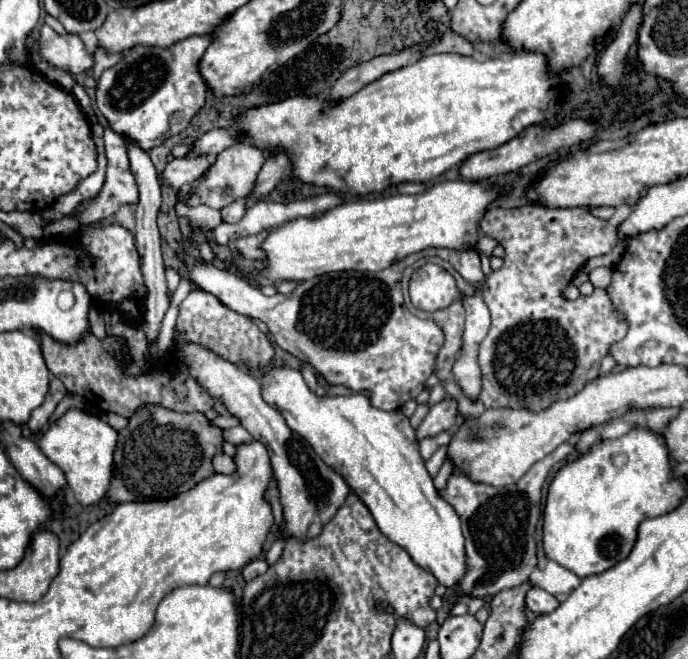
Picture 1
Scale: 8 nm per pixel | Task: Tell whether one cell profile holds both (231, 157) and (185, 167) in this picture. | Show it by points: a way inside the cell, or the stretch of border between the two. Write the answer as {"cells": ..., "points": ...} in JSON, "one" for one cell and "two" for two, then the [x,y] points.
{"cells":"two","points":[[177,192],[180,188],[195,184],[202,178],[208,171],[214,158]]}

